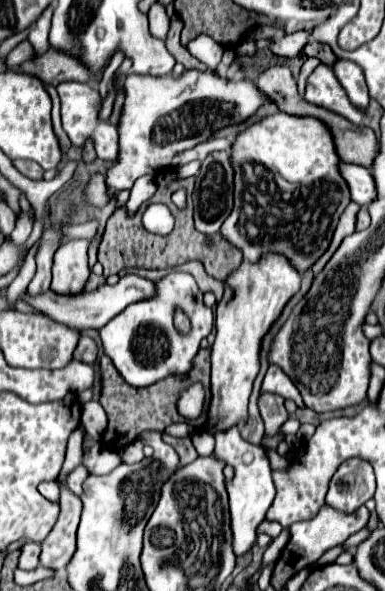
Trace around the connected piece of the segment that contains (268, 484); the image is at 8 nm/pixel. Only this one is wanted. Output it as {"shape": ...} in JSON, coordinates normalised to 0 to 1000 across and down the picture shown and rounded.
{"shape":[[[616,724],[590,728],[590,731],[569,731],[558,738],[558,745],[564,745],[558,772],[610,792],[610,805],[605,805],[605,812],[584,816],[584,826],[595,836],[605,937],[616,937],[616,944],[626,944],[668,920],[668,890],[688,880],[688,870],[714,843],[714,822],[704,812],[704,788],[688,772],[688,758],[636,748]]]}

